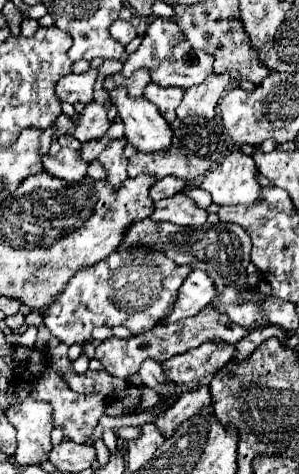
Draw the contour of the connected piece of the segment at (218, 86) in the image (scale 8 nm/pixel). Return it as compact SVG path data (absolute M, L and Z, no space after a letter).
M212 74L202 86L192 86L190 90L184 92L184 100L180 108L194 108L198 116L204 116L210 120L214 118L216 104L222 98L228 84L230 84L228 74Z

